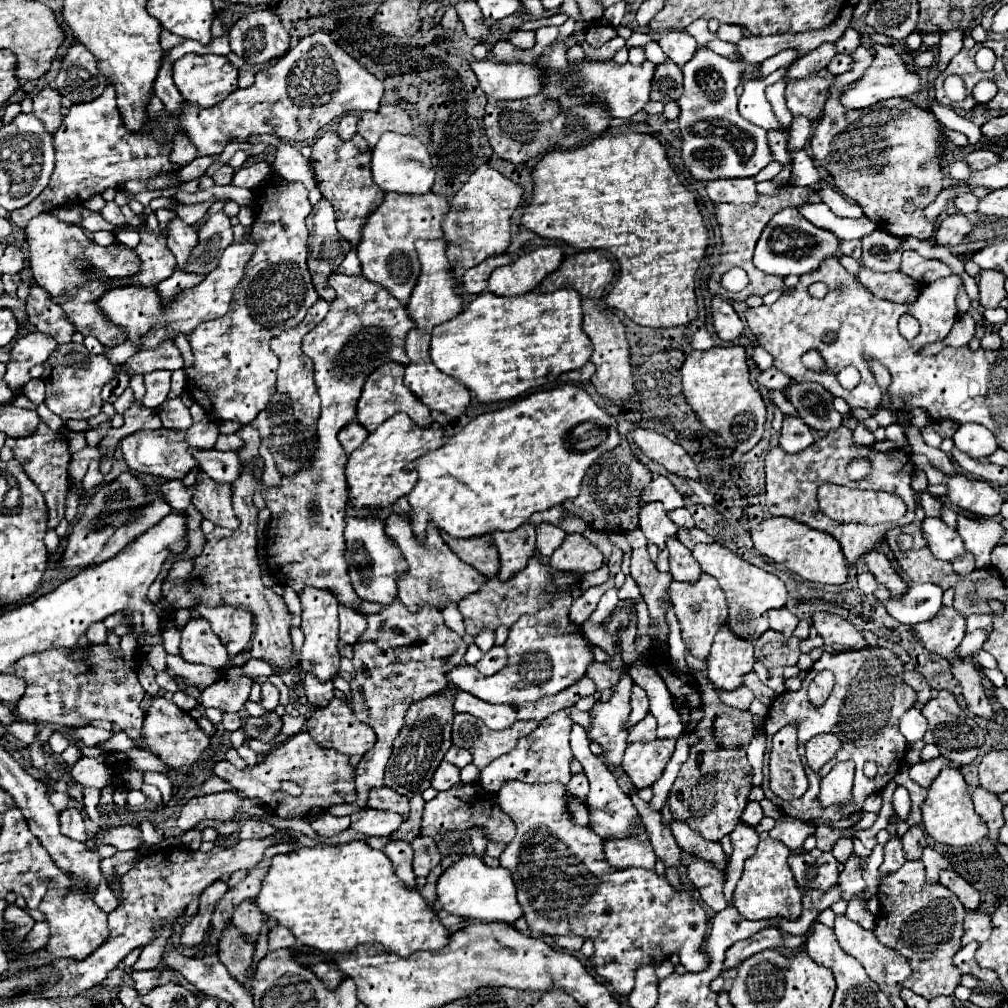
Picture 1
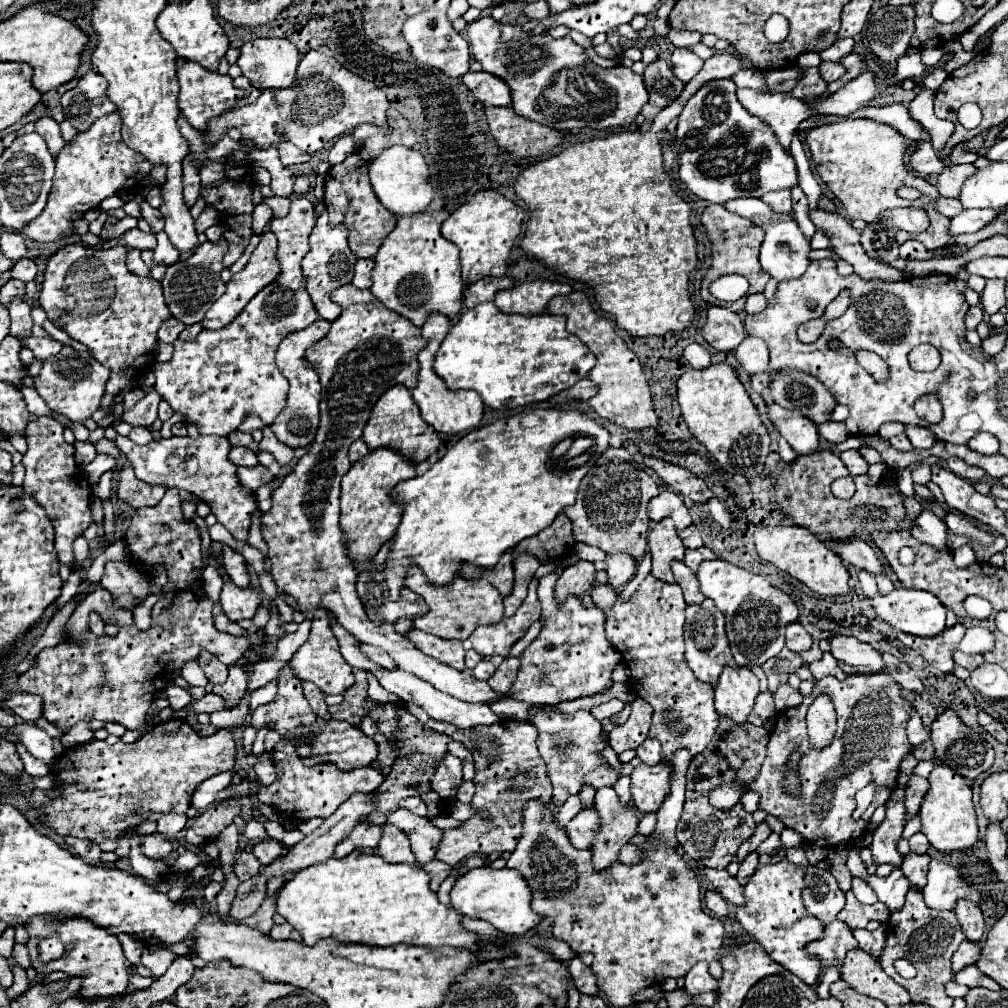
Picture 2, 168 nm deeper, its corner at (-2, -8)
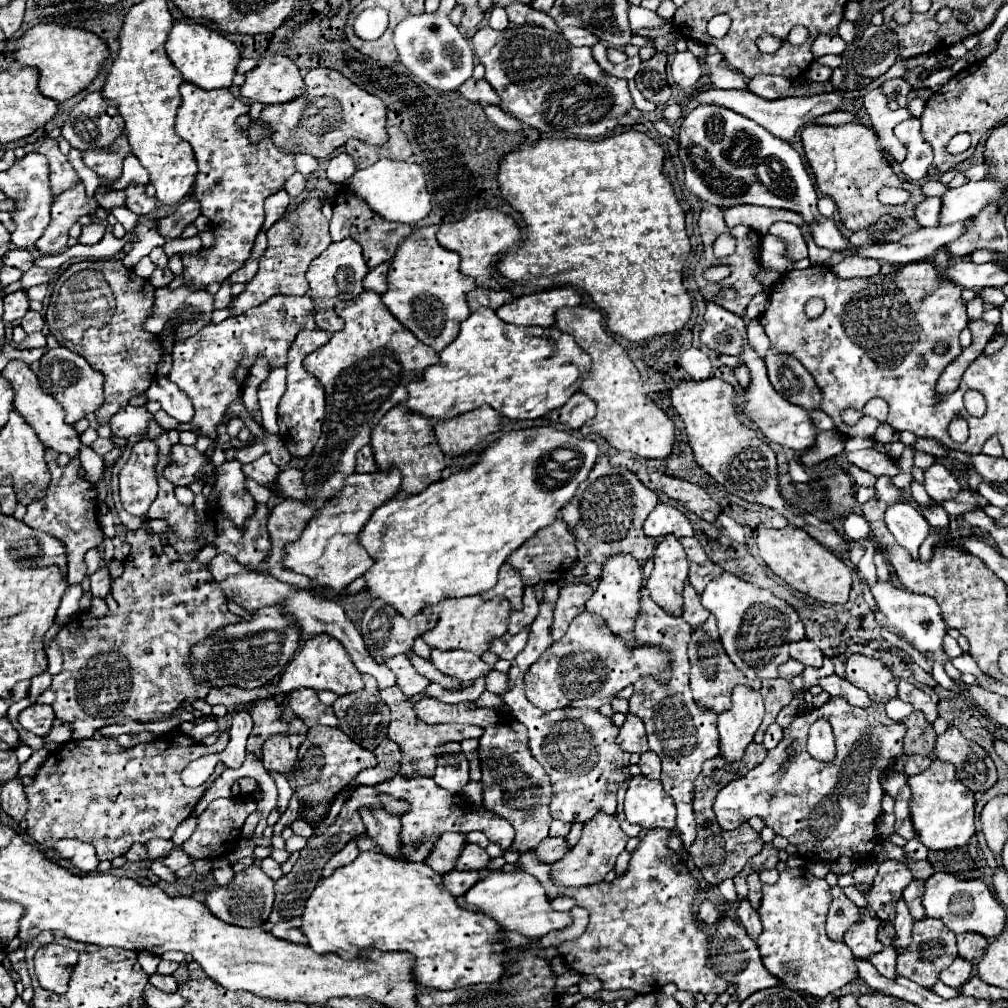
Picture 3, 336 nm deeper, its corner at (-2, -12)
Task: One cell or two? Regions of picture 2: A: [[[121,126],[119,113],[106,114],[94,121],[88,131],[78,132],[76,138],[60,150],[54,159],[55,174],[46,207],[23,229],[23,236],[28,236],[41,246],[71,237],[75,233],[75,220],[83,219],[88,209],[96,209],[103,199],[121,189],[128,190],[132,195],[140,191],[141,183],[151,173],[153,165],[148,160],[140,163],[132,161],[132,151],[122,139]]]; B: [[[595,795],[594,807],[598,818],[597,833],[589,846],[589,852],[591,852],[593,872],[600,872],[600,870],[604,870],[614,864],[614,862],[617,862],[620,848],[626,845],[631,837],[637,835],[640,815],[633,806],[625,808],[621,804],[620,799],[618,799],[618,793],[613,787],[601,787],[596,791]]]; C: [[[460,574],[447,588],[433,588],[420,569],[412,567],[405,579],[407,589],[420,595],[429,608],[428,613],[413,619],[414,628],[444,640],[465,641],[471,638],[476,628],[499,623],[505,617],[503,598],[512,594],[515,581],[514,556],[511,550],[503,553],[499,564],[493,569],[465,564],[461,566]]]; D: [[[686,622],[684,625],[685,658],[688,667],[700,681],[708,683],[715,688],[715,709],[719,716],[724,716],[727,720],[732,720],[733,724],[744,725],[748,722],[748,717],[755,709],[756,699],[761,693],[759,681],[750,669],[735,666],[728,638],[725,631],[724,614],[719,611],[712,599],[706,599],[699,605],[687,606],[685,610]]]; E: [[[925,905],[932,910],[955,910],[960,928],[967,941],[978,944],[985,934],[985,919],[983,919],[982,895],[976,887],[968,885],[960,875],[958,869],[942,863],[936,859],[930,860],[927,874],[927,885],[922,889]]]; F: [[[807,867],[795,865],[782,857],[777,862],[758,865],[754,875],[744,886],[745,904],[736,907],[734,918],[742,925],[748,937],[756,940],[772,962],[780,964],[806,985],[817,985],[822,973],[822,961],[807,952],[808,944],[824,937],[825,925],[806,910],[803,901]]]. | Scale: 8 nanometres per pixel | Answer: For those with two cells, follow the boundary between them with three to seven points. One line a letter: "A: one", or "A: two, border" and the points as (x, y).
A: one
B: one
C: two, border (460, 576), (470, 580), (486, 579), (499, 592), (502, 598)
D: two, border (733, 665), (727, 665), (722, 670), (716, 687)
E: two, border (981, 908), (971, 900), (962, 899), (955, 906), (955, 910)
F: one

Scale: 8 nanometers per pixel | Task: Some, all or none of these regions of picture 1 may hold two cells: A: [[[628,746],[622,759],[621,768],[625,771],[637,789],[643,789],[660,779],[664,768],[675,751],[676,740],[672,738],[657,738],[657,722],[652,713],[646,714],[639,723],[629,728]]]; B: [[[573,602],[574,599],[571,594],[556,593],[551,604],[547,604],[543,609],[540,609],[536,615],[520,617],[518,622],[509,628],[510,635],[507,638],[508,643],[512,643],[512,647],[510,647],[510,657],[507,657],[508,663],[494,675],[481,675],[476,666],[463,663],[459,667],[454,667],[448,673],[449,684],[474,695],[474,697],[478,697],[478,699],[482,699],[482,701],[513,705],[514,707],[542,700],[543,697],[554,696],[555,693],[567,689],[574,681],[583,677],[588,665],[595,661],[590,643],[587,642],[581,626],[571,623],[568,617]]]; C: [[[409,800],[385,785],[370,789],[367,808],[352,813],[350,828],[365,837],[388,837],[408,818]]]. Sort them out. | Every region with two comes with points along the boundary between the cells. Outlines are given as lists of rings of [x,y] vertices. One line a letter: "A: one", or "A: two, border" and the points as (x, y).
A: two, border (656, 738), (642, 740), (629, 743)
B: one
C: two, border (367, 808), (394, 810), (405, 818)

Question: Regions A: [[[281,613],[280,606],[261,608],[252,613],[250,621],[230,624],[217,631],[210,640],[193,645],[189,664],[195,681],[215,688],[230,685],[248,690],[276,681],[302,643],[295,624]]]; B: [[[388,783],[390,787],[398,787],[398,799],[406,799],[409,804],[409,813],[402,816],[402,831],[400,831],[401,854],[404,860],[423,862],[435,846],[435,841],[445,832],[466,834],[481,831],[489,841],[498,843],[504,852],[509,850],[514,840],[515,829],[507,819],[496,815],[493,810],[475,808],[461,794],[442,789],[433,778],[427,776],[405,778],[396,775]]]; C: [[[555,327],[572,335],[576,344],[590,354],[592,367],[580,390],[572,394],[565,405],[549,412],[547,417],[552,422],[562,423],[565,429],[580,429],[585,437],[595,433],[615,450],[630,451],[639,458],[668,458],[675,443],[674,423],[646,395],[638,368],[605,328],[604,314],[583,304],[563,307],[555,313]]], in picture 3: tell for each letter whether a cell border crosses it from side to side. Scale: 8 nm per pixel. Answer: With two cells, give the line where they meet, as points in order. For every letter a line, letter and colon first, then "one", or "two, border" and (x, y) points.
A: one
B: one
C: two, border (580, 390), (591, 398), (596, 405), (596, 410), (595, 414), (579, 428)

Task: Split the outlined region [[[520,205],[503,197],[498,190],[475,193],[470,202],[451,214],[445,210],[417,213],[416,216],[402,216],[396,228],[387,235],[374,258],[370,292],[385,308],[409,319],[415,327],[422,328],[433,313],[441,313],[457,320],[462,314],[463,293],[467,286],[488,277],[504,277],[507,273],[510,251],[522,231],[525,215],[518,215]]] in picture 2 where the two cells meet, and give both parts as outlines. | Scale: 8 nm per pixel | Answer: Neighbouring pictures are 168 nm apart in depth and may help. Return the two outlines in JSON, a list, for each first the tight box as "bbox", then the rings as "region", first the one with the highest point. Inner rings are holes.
[{"bbox":[441,190,525,286],"region":[[[498,190],[475,193],[470,202],[453,211],[441,225],[441,233],[447,241],[459,249],[462,282],[465,286],[488,277],[504,277],[507,273],[510,251],[522,231],[525,215],[518,215],[520,205],[503,197]]]},{"bbox":[370,210,466,328],"region":[[[425,210],[422,213],[417,213],[416,216],[400,217],[396,228],[384,239],[374,258],[375,269],[371,274],[370,292],[376,296],[381,304],[384,304],[385,308],[406,317],[418,328],[422,328],[433,313],[441,313],[452,321],[457,320],[462,314],[463,293],[466,286],[462,282],[459,249],[451,241],[447,241],[441,233],[441,225],[449,215],[450,213],[445,210]]]}]

